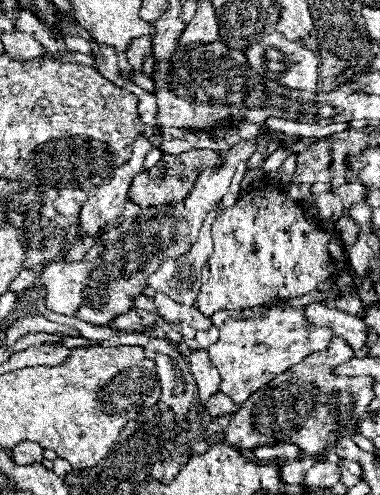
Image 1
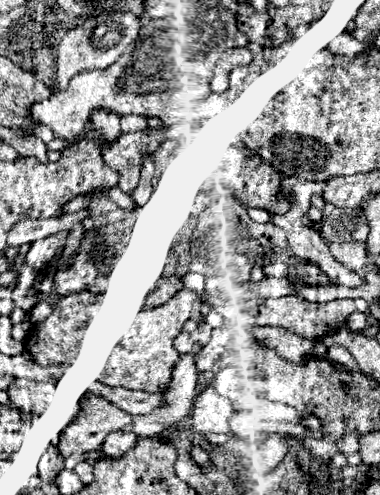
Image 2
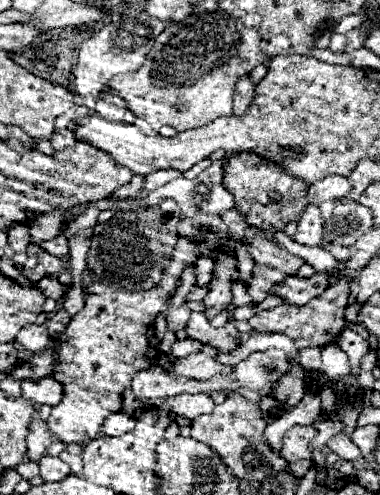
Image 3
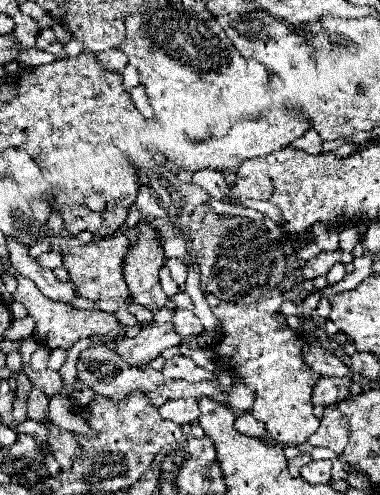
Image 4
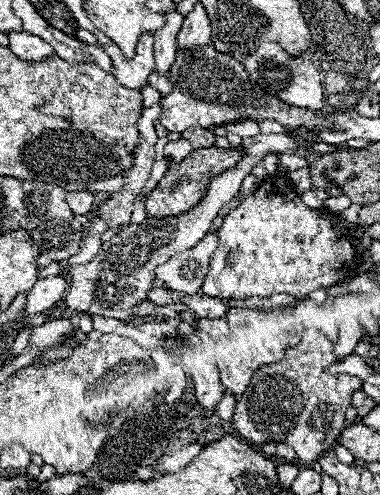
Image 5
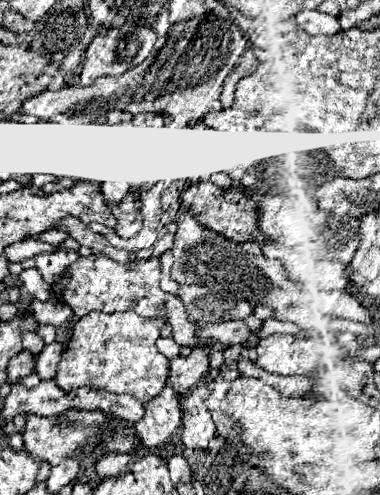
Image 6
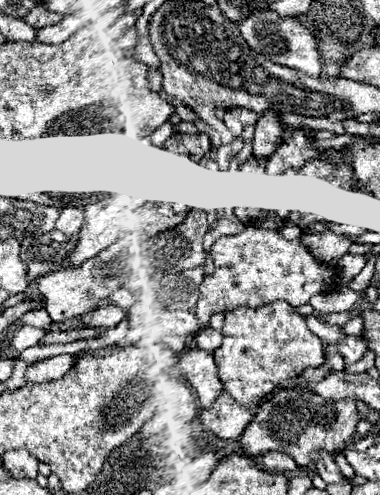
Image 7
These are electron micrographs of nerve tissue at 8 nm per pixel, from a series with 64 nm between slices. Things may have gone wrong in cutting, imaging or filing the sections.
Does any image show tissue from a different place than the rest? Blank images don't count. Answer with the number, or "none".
none

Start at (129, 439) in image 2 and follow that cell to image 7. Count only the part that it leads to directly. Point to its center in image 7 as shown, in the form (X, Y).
(276, 461)

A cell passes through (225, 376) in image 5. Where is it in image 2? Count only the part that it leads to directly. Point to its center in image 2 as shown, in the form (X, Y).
(127, 352)

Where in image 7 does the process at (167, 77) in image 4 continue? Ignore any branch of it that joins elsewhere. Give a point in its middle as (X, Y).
(201, 57)

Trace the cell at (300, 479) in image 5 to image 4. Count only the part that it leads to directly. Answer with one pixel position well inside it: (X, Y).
(318, 472)

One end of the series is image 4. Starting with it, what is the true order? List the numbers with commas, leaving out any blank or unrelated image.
4, 3, 2, 6, 7, 1, 5

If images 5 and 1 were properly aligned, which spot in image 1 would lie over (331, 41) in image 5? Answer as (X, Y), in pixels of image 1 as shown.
(331, 29)

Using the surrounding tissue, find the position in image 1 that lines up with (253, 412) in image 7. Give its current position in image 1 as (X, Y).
(244, 404)

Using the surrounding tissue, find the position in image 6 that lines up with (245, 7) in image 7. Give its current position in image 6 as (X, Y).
(145, 26)

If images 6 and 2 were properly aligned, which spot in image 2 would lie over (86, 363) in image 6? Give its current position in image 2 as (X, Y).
(63, 341)

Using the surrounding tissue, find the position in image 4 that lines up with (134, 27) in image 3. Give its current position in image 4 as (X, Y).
(254, 24)

